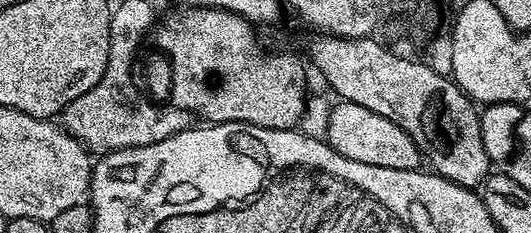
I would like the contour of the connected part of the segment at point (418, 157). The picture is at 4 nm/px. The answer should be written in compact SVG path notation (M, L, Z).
M341 100L335 101L330 108L330 119L326 129L325 142L340 156L348 156L348 160L360 160L360 164L376 164L376 168L400 168L416 170L423 165L424 155L418 145L392 120L384 120L376 112L368 112L368 108L360 108L360 104L352 104Z

